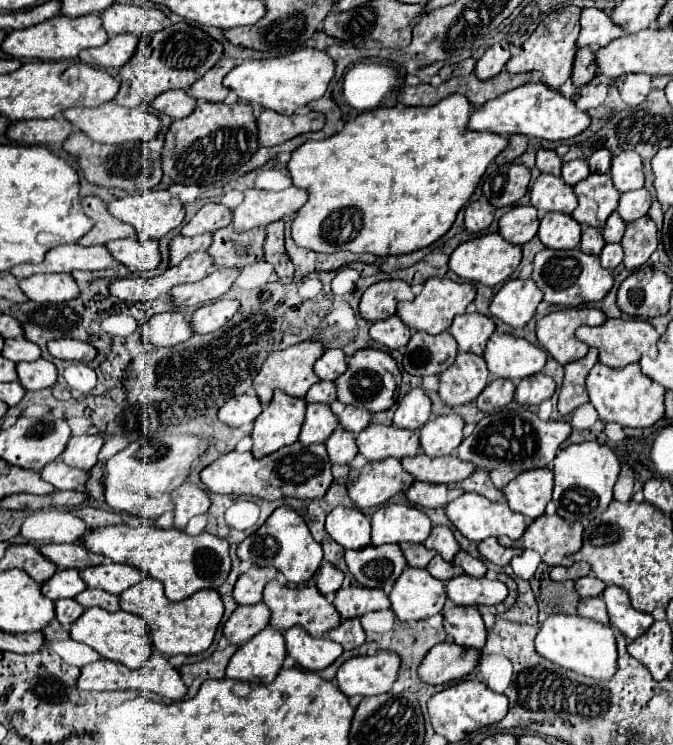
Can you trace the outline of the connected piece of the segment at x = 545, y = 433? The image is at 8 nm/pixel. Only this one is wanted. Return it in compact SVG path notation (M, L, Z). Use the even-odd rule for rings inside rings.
M524 407L500 409L476 425L474 433L456 449L456 457L476 465L476 469L488 471L494 487L502 489L516 475L546 467L556 457L558 447L568 439L570 431L568 421L540 421L534 411Z

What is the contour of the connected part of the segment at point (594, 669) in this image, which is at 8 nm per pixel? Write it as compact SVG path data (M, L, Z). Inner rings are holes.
M550 615L536 635L536 651L548 661L592 679L606 681L616 671L616 639L612 629L578 615Z

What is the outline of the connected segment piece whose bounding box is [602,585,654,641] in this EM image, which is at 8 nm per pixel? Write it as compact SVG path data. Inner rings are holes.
M608 585L606 591L602 593L602 599L608 607L608 617L610 617L610 625L616 627L620 633L624 633L630 641L634 641L636 637L640 637L642 633L646 633L652 625L652 615L648 613L640 613L630 605L628 593L622 591L622 587L616 585Z

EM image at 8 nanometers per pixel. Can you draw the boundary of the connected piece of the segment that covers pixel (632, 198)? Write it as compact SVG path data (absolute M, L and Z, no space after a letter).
M636 189L636 191L628 191L620 195L620 205L618 205L618 215L628 223L628 221L636 221L642 215L648 213L652 203L652 197L646 189Z

